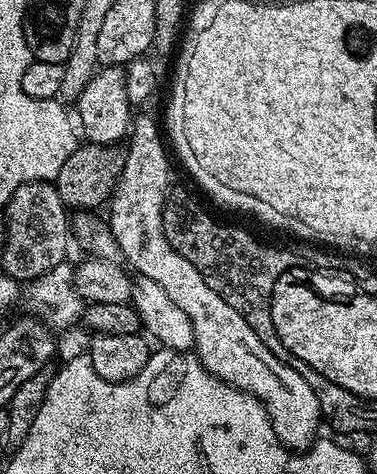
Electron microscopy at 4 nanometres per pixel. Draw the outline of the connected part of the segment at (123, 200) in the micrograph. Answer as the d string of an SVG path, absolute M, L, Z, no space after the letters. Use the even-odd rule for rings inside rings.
M133 116L130 132L126 138L128 149L123 154L124 165L116 188L111 193L110 206L112 234L120 248L120 257L139 276L154 279L186 316L190 318L190 327L194 327L194 353L201 363L220 381L230 383L247 393L253 393L266 407L270 423L285 449L303 451L317 440L316 428L322 425L318 397L298 375L288 366L287 360L276 357L262 339L248 326L246 319L202 279L198 267L178 255L174 247L164 238L162 211L164 200L168 197L168 153L162 129L156 126L152 117ZM164 145L165 149L164 150ZM128 261L129 262L128 262ZM132 265L133 266L132 266Z

